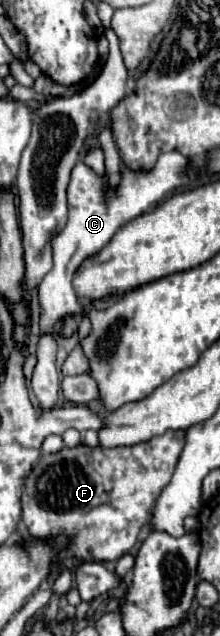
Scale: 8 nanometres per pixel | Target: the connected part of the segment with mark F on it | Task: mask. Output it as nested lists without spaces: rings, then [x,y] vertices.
[[[167,432],[165,436],[155,436],[149,442],[141,442],[135,446],[121,448],[63,448],[57,454],[43,454],[33,468],[31,476],[27,476],[25,492],[23,492],[23,522],[29,528],[29,534],[35,538],[53,538],[59,534],[69,536],[69,548],[59,554],[59,558],[77,556],[85,562],[111,562],[127,554],[139,530],[151,520],[155,500],[161,490],[169,484],[167,478],[175,472],[179,454],[183,446],[183,432]]]

